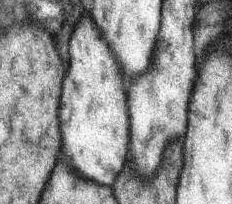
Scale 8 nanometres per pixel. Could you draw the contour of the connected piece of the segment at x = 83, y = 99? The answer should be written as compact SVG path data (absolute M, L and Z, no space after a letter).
M82 16L78 20L74 32L70 34L68 54L70 54L68 56L70 66L62 80L62 96L60 96L60 110L58 110L60 140L62 140L62 150L60 150L62 156L58 156L58 162L70 164L76 170L76 174L80 174L82 178L110 186L126 164L129 143L129 114L123 72L91 16Z

